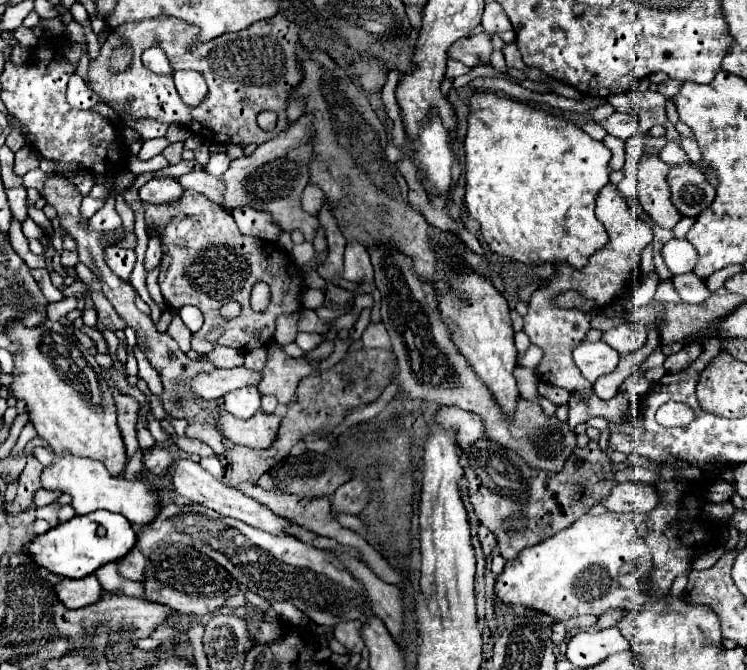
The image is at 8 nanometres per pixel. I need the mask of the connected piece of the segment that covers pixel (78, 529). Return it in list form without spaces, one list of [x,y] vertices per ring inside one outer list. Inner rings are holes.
[[[98,510],[86,516],[74,516],[68,522],[58,524],[56,528],[50,528],[46,534],[36,536],[30,544],[26,544],[26,554],[36,562],[38,566],[48,568],[50,572],[62,576],[62,578],[82,578],[98,570],[100,566],[120,560],[126,556],[136,542],[136,534],[132,530],[132,524],[120,516],[106,510]]]

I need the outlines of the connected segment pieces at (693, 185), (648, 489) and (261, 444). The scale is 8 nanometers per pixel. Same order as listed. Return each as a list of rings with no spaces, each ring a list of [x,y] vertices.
[[[690,164],[674,166],[668,174],[668,184],[672,188],[672,204],[682,216],[700,216],[716,196],[716,188],[696,166]]]
[[[624,482],[612,488],[612,494],[602,502],[614,512],[652,512],[660,502],[658,488],[654,484]]]
[[[222,412],[222,428],[220,434],[234,442],[256,450],[266,450],[276,440],[276,430],[280,428],[282,418],[276,414],[256,412],[250,420],[240,420],[228,412]]]

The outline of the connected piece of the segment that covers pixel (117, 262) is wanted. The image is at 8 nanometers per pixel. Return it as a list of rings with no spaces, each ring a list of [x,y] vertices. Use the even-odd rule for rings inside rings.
[[[106,248],[104,260],[112,268],[112,272],[116,272],[116,276],[120,276],[122,280],[128,280],[130,282],[130,274],[132,274],[134,264],[136,264],[136,254],[132,250]]]

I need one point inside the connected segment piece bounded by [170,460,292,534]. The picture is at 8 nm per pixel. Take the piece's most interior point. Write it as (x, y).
(191, 480)

